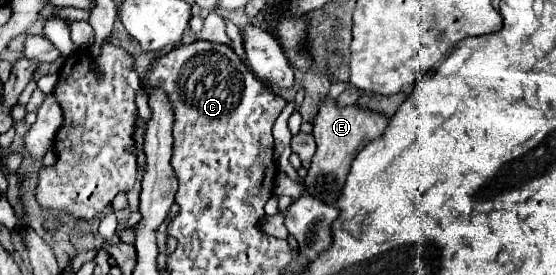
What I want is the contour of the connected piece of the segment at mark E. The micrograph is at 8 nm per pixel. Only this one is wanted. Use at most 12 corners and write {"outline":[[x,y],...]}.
{"outline":[[322,100],[306,192],[336,204],[358,150],[388,118]]}

